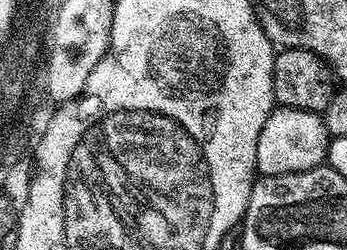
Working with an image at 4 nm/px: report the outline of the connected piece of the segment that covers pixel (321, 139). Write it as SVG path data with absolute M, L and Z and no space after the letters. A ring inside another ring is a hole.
M289 106L273 109L272 115L262 124L262 136L258 136L256 169L261 175L293 174L312 170L328 157L330 135L323 117L314 110L295 110Z

